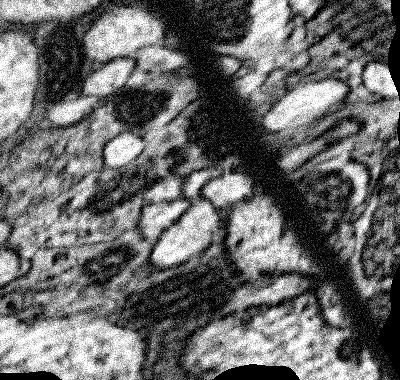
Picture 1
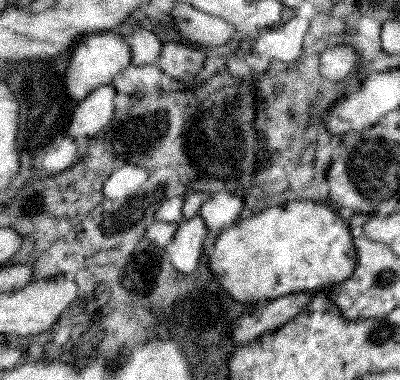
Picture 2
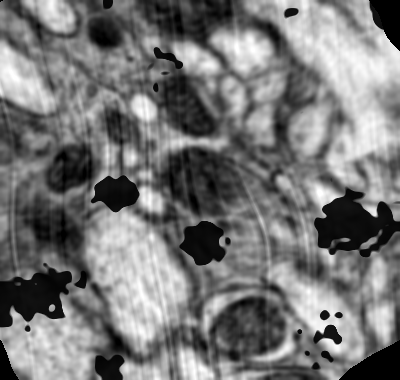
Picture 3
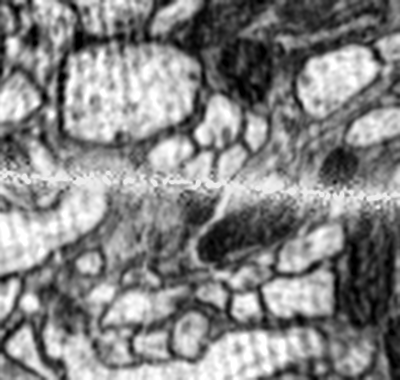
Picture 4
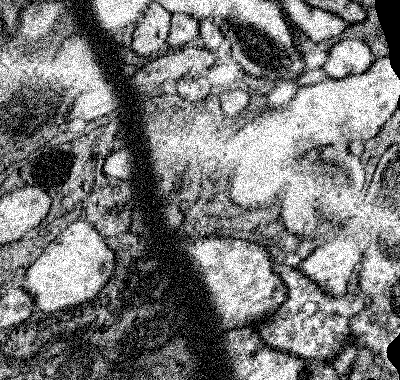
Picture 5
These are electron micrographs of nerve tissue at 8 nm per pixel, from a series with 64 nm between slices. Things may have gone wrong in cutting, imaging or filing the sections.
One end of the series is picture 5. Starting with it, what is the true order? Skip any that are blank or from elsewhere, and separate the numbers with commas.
5, 4, 3, 2, 1

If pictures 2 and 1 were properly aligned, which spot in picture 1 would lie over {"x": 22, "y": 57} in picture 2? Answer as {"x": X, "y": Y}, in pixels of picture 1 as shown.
{"x": 39, "y": 15}

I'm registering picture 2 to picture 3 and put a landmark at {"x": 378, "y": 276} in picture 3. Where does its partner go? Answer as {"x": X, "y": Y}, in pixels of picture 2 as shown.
{"x": 360, "y": 26}

